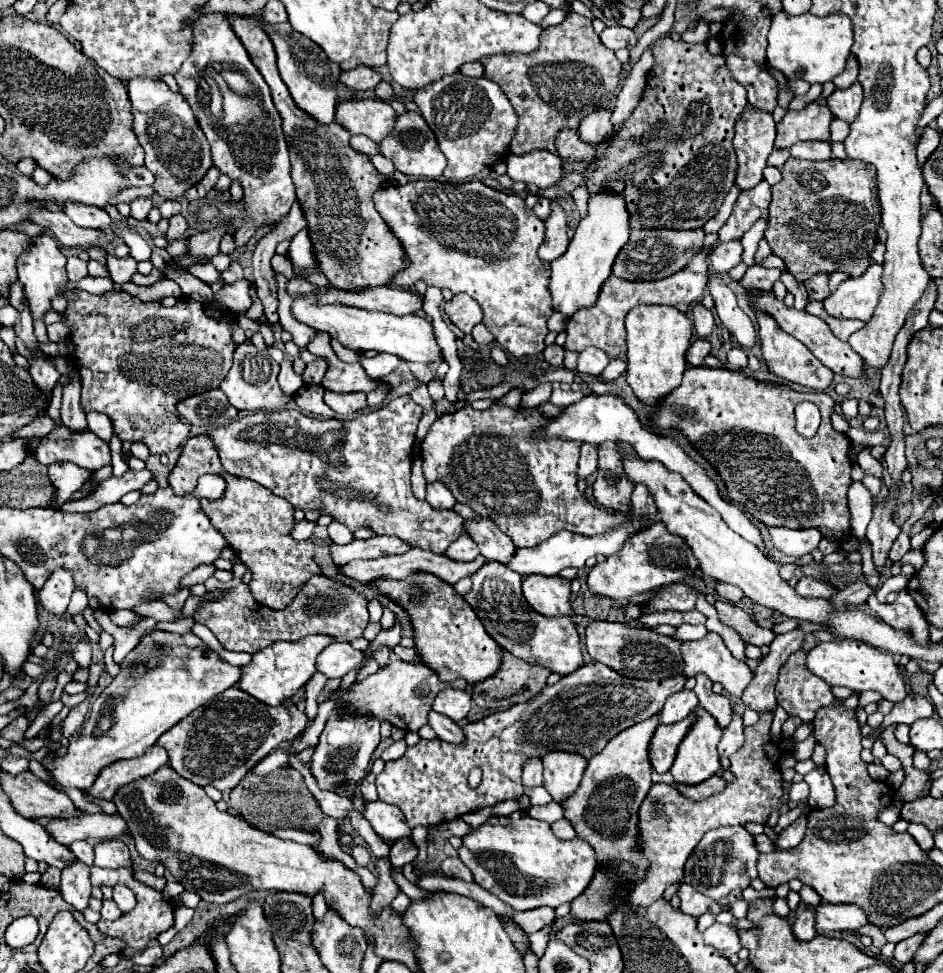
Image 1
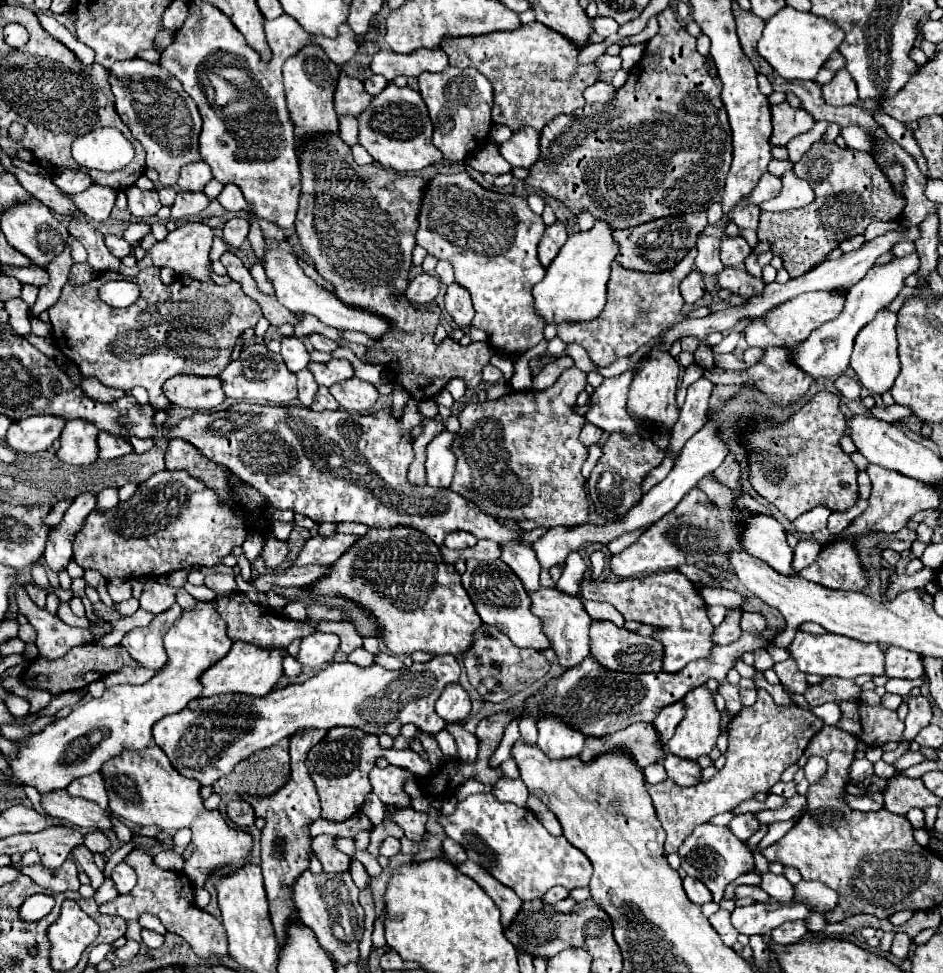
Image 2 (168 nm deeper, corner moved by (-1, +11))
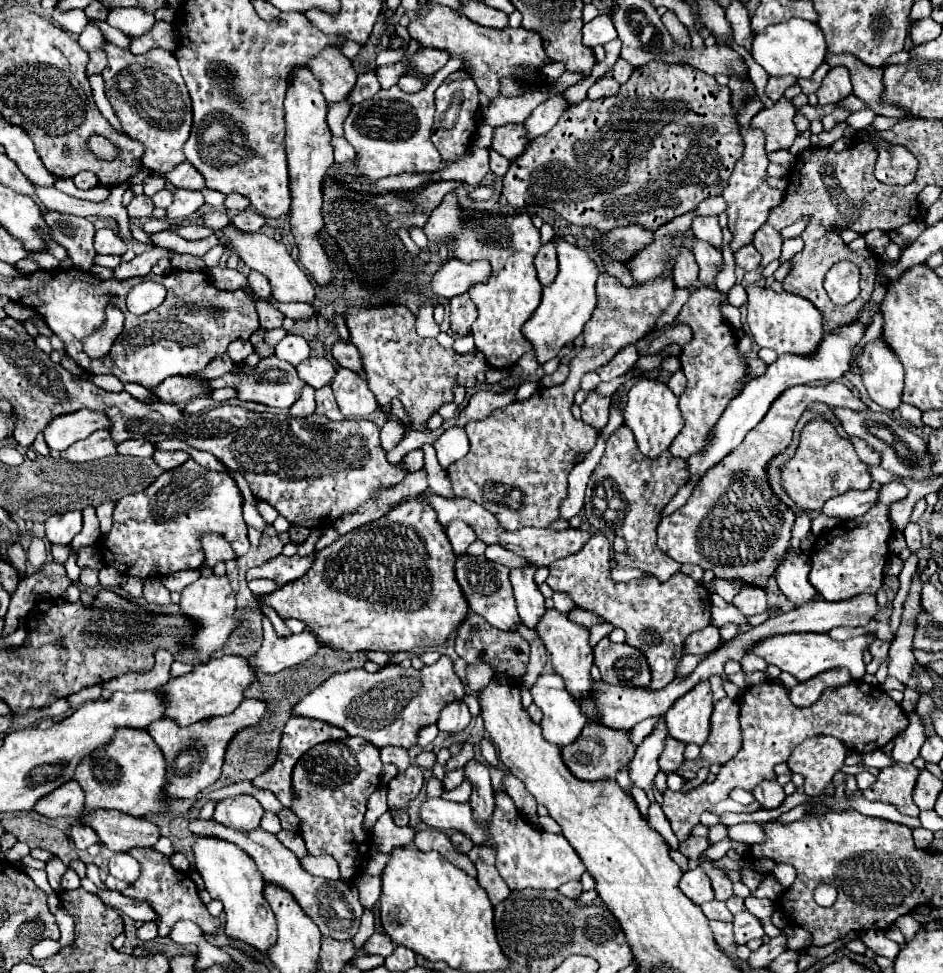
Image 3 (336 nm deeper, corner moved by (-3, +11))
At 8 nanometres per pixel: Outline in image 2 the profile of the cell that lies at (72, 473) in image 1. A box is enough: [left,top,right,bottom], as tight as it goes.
[57,420,99,466]

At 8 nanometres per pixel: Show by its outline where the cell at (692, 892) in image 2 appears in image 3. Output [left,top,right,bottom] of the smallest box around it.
[679,868,713,904]

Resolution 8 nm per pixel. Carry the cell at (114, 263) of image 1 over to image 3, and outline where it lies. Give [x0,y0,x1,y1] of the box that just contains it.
[95,228,127,256]

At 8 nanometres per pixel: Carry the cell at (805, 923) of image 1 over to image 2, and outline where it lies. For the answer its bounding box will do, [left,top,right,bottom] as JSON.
[769,922,807,946]

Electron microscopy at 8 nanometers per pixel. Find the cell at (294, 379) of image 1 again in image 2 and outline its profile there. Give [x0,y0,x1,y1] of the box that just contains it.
[281,336,309,372]

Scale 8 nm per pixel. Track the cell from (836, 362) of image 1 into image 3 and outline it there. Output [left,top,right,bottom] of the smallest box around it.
[693,240,723,286]

